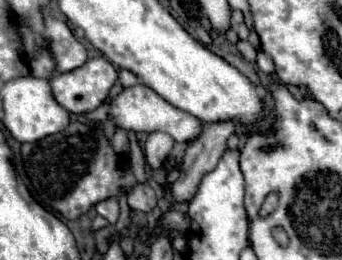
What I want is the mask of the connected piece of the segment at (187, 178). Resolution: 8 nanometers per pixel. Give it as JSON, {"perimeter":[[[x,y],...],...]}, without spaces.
{"perimeter":[[[215,122],[203,126],[203,134],[189,144],[183,158],[183,170],[171,186],[173,202],[189,202],[197,194],[201,178],[207,172],[215,170],[217,162],[227,150],[227,138],[233,132],[235,132],[233,122]]]}

